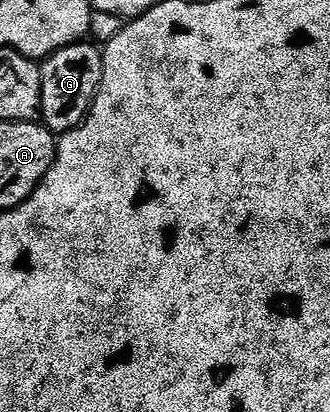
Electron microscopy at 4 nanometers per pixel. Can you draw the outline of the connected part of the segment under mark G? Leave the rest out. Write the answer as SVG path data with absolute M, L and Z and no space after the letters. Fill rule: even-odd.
M90 40L74 42L71 46L65 46L50 55L41 63L42 68L42 116L41 121L56 136L67 134L75 130L86 121L86 115L90 113L94 97L98 95L98 89L102 83L102 50L94 47Z

